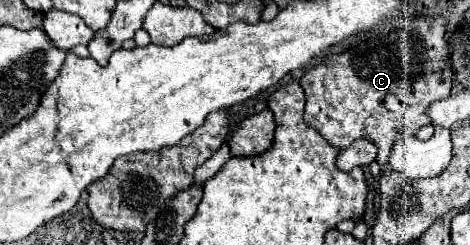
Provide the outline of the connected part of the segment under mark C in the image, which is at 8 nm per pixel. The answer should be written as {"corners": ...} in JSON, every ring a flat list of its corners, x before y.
{"corners":[[412,18,412,24,404,24,404,28,390,30,386,34,378,34,368,38,340,54,326,56,320,64,310,68,302,78,300,86,305,92,306,106,304,106,304,122,318,130,326,142,336,148,348,148,354,140,366,138,376,148,376,162,380,166,388,164,390,146,398,134,414,134,418,128,430,124,426,116,428,106,434,100,446,98,452,92,452,68,450,68,450,44,446,40,446,20,426,20,426,18]]}

